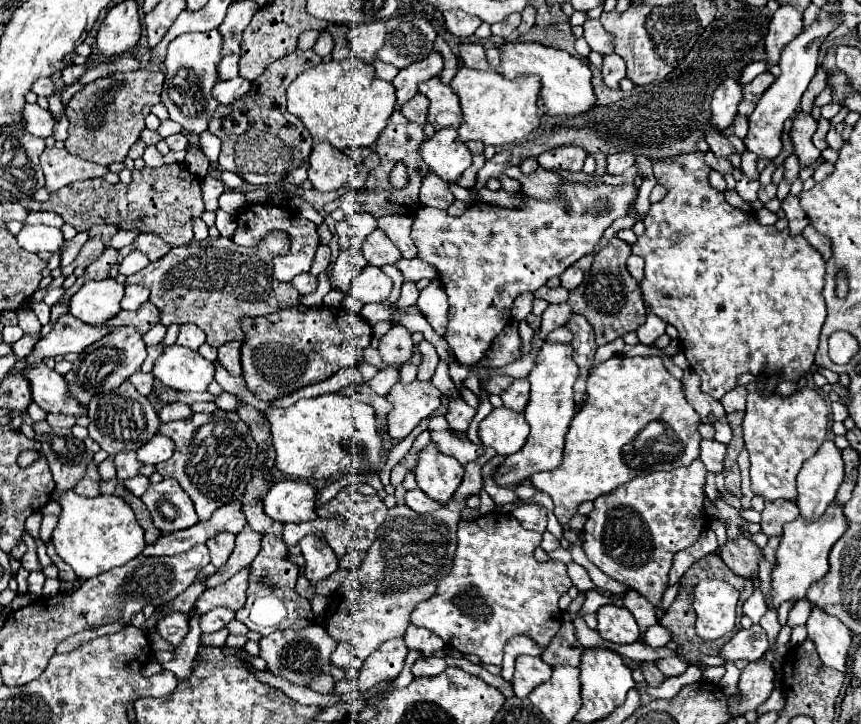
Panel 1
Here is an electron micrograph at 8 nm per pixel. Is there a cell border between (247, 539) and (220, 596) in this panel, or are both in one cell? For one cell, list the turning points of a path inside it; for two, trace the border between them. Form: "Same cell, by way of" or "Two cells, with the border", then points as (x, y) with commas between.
Two cells, with the border (207, 588), (215, 588), (219, 585), (222, 585), (223, 583), (226, 583), (231, 577), (233, 577), (233, 575), (236, 575), (242, 568), (250, 566)

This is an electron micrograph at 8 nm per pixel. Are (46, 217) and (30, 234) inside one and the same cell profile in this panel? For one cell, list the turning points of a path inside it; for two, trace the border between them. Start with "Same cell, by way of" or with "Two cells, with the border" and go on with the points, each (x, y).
Two cells, with the border (26, 222), (29, 222), (30, 224), (43, 224), (61, 228)

